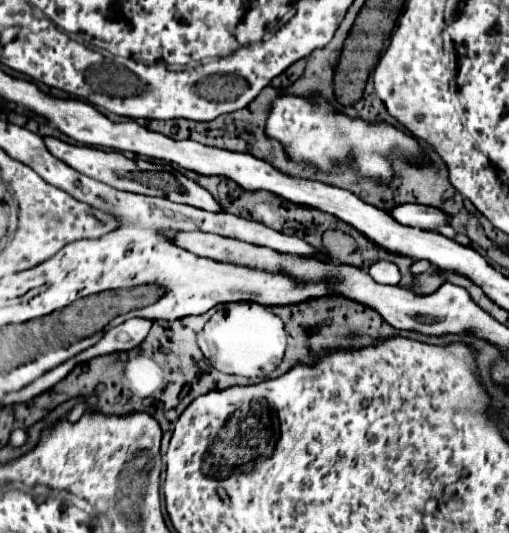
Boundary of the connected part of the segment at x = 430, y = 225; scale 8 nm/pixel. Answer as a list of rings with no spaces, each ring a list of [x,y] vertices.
[[[405,203],[399,205],[391,211],[391,217],[397,219],[403,225],[409,227],[419,227],[425,231],[439,231],[441,227],[449,225],[449,215],[443,213],[441,209],[427,207],[427,205],[417,205],[417,203]]]

